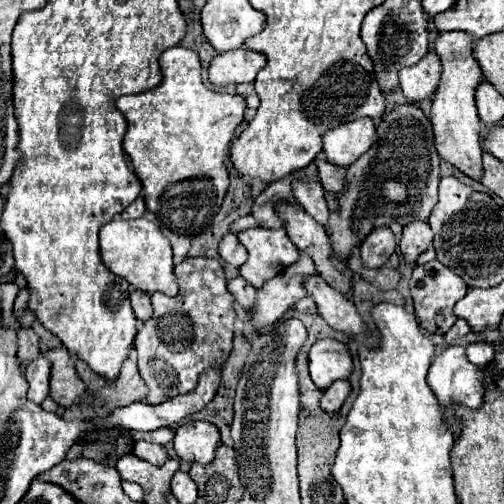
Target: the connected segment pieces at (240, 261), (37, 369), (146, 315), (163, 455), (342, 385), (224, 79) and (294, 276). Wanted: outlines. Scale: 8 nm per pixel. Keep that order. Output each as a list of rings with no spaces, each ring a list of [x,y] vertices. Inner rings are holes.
[[[227,234],[227,236],[221,240],[221,244],[219,244],[219,256],[221,256],[227,264],[231,264],[231,266],[235,266],[235,268],[243,266],[245,260],[247,260],[245,246],[237,240],[235,234]]]
[[[43,356],[33,360],[25,368],[25,378],[29,382],[27,398],[33,400],[35,404],[41,404],[49,394],[49,374],[51,374],[51,366]]]
[[[131,288],[129,292],[129,300],[131,300],[131,306],[133,306],[133,312],[135,316],[145,322],[153,316],[153,308],[151,308],[151,300],[149,300],[149,294],[143,294],[141,290],[137,288]]]
[[[135,442],[135,450],[133,450],[135,456],[139,456],[141,460],[147,460],[155,466],[161,466],[169,460],[169,454],[167,454],[167,448],[161,446],[161,444],[149,444],[149,442]]]
[[[337,380],[331,388],[327,388],[327,390],[323,392],[321,408],[323,408],[325,412],[337,412],[337,410],[343,406],[343,402],[347,400],[349,392],[351,392],[349,380]]]
[[[249,48],[231,50],[217,54],[209,66],[209,82],[215,86],[253,82],[257,72],[265,66],[265,56],[259,52],[249,52]]]
[[[301,252],[295,264],[287,266],[257,292],[257,308],[247,314],[251,316],[251,326],[259,330],[277,322],[289,308],[295,306],[297,300],[307,296],[305,280],[313,274],[317,274],[317,270],[311,256]]]

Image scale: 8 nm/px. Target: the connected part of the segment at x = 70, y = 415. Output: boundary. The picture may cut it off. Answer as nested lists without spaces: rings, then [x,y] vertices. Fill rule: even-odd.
[[[129,358],[125,360],[123,368],[121,368],[121,376],[117,378],[117,382],[109,384],[105,382],[101,376],[97,376],[93,370],[89,370],[89,366],[83,362],[83,360],[77,360],[75,362],[75,370],[77,370],[77,376],[83,380],[85,384],[85,390],[87,390],[87,404],[73,404],[65,410],[63,418],[65,420],[79,420],[79,422],[91,422],[93,418],[105,418],[105,416],[111,416],[115,408],[121,408],[121,406],[129,406],[133,402],[141,402],[147,398],[147,384],[141,380],[141,374],[137,370],[137,364]]]

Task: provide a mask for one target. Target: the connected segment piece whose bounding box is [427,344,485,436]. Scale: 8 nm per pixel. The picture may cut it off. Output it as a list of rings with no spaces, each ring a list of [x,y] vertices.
[[[447,346],[441,354],[437,354],[431,362],[431,368],[429,368],[429,374],[427,374],[427,382],[429,386],[433,388],[433,392],[437,394],[441,406],[445,408],[445,418],[453,430],[455,436],[459,436],[459,420],[455,418],[455,406],[469,406],[469,408],[479,408],[479,404],[483,404],[483,368],[471,364],[465,356],[465,348],[463,346]]]

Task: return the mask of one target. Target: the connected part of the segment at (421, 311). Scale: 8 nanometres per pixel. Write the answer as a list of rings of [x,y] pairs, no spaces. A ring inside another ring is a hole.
[[[431,260],[427,264],[415,266],[413,276],[409,280],[409,294],[413,298],[415,316],[419,316],[419,324],[427,332],[443,336],[457,320],[457,316],[453,314],[453,306],[467,294],[467,284],[459,276],[449,272],[449,268],[445,268],[439,260]]]

